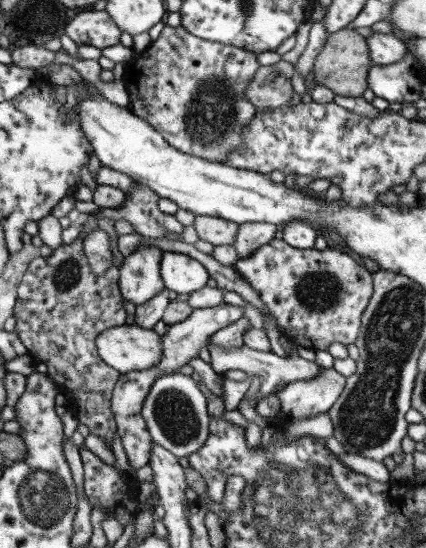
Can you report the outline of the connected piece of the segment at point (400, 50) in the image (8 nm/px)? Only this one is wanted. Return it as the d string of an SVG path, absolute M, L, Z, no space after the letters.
M373 32L365 38L368 49L368 55L373 65L390 65L394 62L400 62L406 47L400 39L390 33Z

